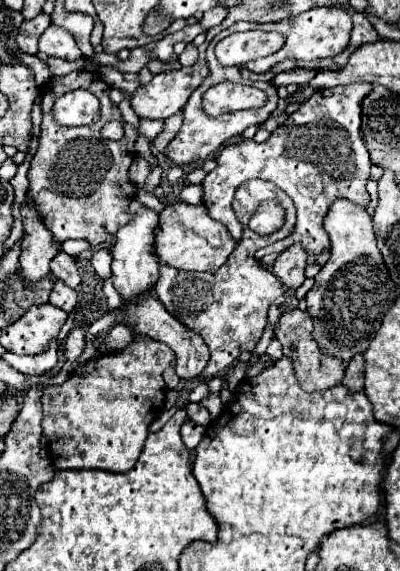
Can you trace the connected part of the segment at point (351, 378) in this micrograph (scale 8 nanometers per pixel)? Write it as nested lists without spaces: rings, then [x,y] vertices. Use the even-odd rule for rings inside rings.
[[[357,354],[349,362],[349,366],[345,368],[345,376],[341,382],[349,388],[349,392],[361,392],[363,390],[363,368],[365,368],[363,354]]]

